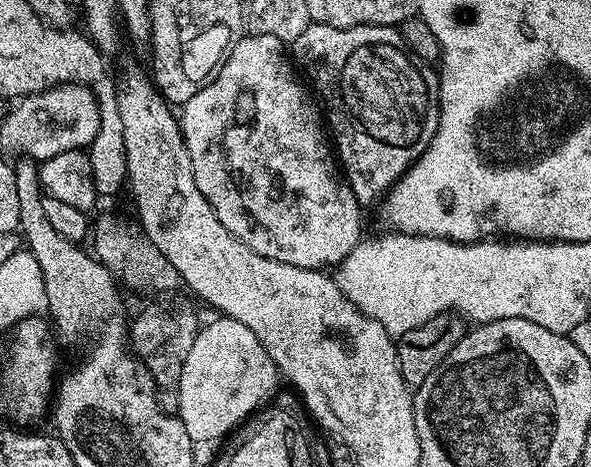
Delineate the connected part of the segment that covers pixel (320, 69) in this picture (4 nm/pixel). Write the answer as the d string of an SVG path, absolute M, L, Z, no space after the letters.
M310 23L307 31L291 42L291 57L311 85L313 80L312 88L327 114L340 168L355 199L362 207L376 206L389 188L421 158L423 151L427 151L431 139L435 139L439 127L438 74L434 70L432 73L426 62L409 52L400 28L392 25L356 25L344 29Z

